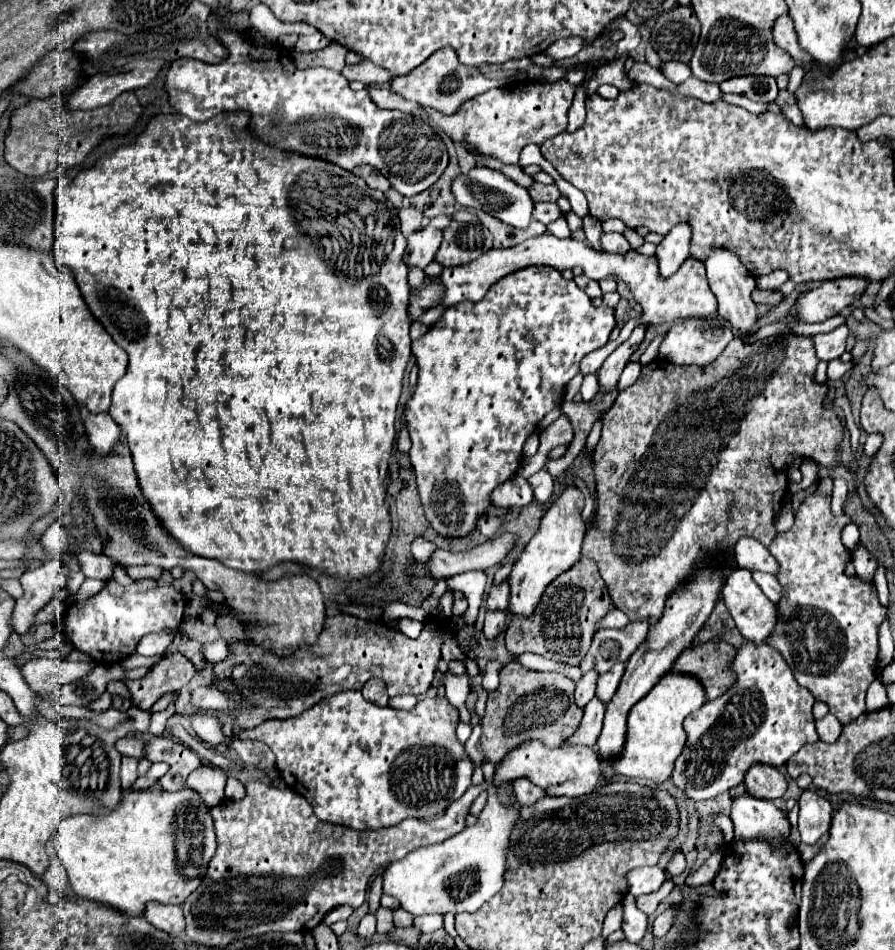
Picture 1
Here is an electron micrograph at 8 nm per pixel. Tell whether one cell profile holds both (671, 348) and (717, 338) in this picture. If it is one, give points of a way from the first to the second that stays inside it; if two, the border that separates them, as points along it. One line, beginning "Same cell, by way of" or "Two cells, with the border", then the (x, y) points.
Same cell, by way of (695, 354)

